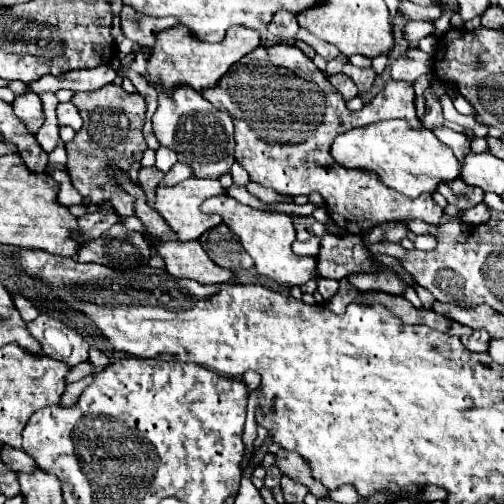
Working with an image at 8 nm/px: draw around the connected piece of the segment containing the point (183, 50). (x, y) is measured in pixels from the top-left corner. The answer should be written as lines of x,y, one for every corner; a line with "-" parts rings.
176,25
174,29
166,29
166,33
158,33
156,45
148,57
146,81
150,85
160,83
162,89
166,89
166,93
170,93
170,89
176,89
176,85
186,85
194,91
214,89
214,85
218,85
218,81
226,75
230,65
242,59
246,53
250,53
250,49
256,49
258,43
260,33
242,25
232,25
220,43
196,41
186,27

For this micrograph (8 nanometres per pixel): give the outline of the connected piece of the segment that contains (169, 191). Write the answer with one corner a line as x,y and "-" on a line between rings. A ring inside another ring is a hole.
190,177
190,179
180,181
174,187
158,187
156,189
156,211
164,217
164,221
178,235
178,239
192,241
192,239
198,239
204,231
208,231
208,229
212,229
212,227
222,223
220,215
206,215
206,213
200,211
202,201
206,201
208,197
220,195
220,193
226,193
226,191
224,191
224,187
218,181

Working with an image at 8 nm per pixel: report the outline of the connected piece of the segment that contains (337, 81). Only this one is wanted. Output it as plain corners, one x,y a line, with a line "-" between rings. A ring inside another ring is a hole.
334,75
334,87
344,93
344,99
352,99
352,95
358,93
358,87
346,77
346,75
-
340,85
340,87
338,87

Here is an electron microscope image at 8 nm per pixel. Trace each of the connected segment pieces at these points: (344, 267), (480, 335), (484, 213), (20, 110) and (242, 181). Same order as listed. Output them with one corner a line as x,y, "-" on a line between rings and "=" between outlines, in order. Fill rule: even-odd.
292,215
294,217
294,226
296,228
296,238
299,241
305,241
312,235
320,237
320,255
316,257
316,277
314,279
322,279
322,277
330,277
330,279
342,279
350,273
356,273
356,271
376,271
376,269
382,269
384,265
380,263
374,263
372,261
372,253
362,245
362,237
360,235
348,235
348,237
338,237
338,235
332,235
326,231
326,225
322,225
319,221
300,221
298,215
=
482,329
478,331
472,331
472,335
468,337
460,337
462,339
462,345
468,349
468,351
476,351
476,353
484,353
488,349
488,341
490,341
490,335
=
480,203
480,205
476,205
474,209
464,211
460,217
462,217
464,223
470,223
470,225
482,225
482,223
486,223
486,221
490,219
490,211
488,211
488,207
486,207
484,203
=
26,93
26,95
18,95
12,103
14,115
26,125
26,129
30,129
30,133
36,133
42,123
44,123
44,113
42,113
42,101
36,93
=
238,161
232,165
230,175
232,175
232,179
234,179
236,185
246,185
248,183
248,173
246,173
246,169

